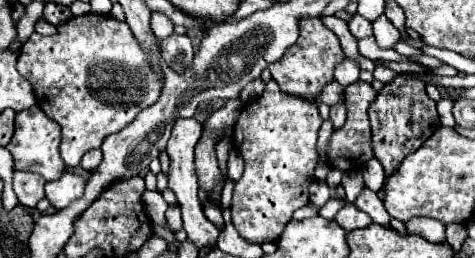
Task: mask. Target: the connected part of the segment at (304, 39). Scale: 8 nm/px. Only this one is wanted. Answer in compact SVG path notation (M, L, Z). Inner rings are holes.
M305 18L301 20L301 34L297 38L297 44L287 48L285 56L273 64L269 64L273 80L279 84L279 88L287 94L301 96L307 100L317 100L319 90L333 80L335 66L345 58L341 44L337 36L323 26L319 18Z

